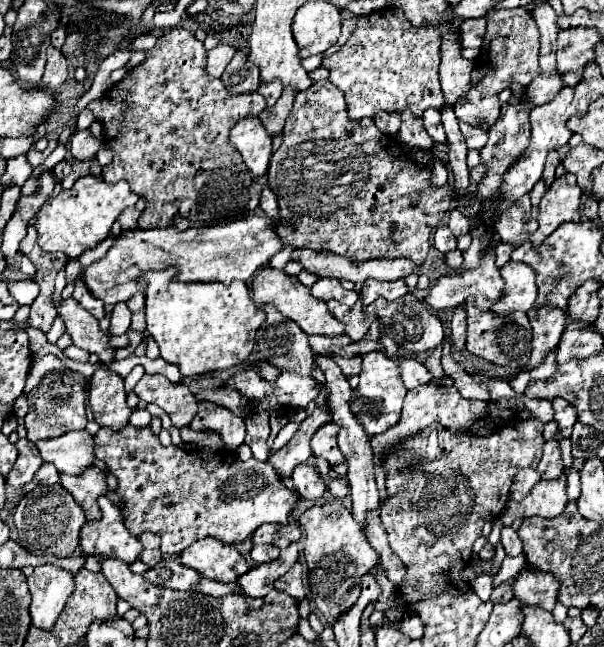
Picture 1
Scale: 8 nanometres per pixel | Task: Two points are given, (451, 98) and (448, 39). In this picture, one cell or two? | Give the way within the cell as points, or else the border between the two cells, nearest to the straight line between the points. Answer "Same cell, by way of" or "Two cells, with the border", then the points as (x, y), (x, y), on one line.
Same cell, by way of (447, 69)

